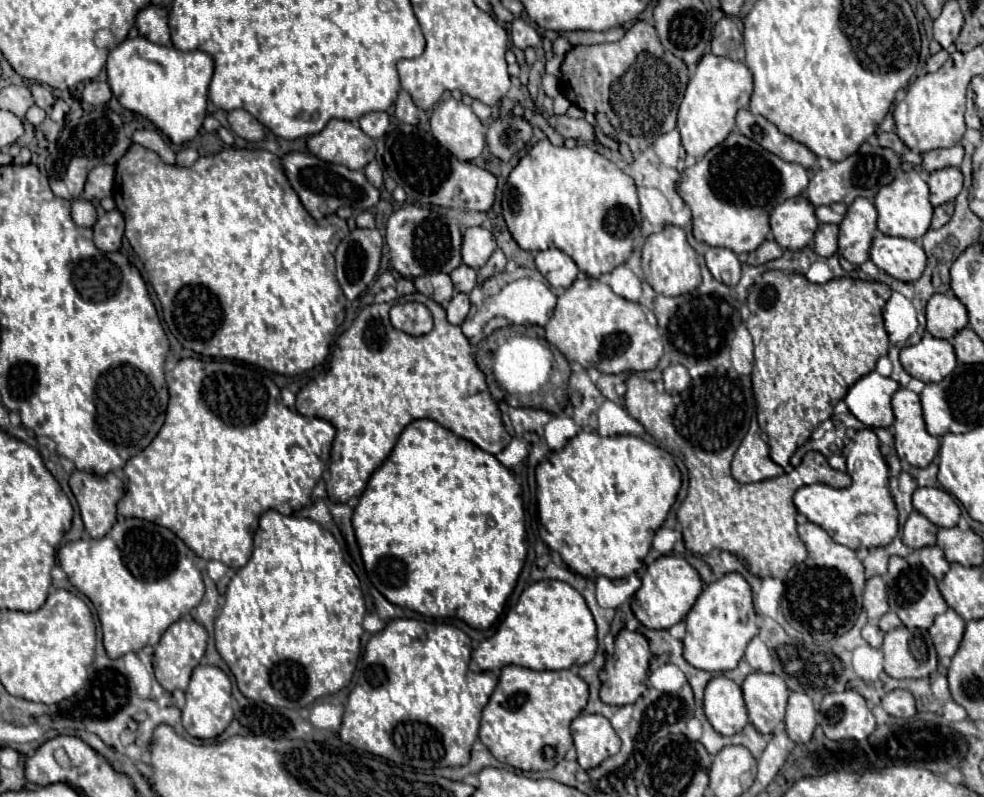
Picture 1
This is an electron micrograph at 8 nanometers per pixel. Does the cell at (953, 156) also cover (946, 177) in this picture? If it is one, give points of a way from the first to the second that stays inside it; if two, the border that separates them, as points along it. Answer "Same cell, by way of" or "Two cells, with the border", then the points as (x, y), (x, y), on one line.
Two cells, with the border (925, 174), (934, 172), (935, 170), (940, 170), (941, 168), (960, 167)

